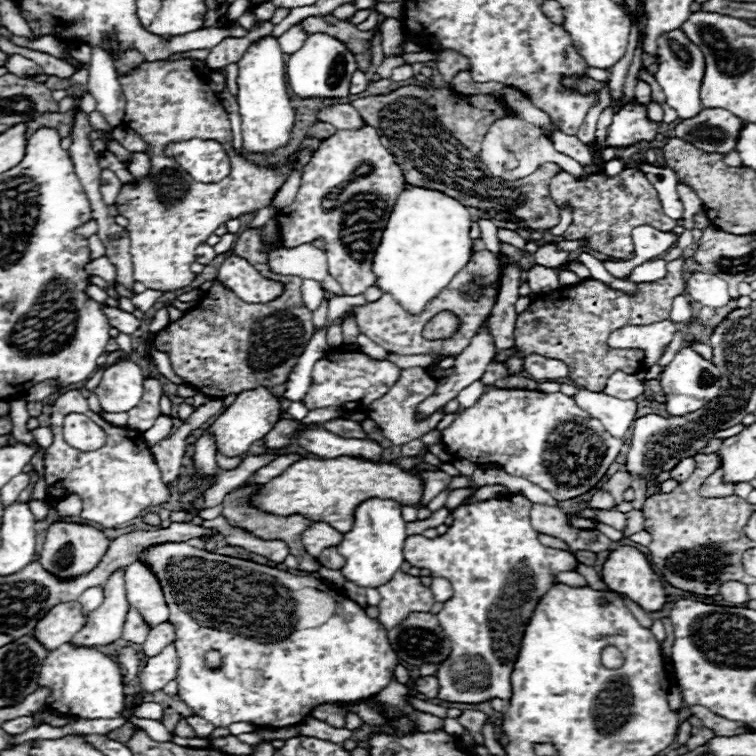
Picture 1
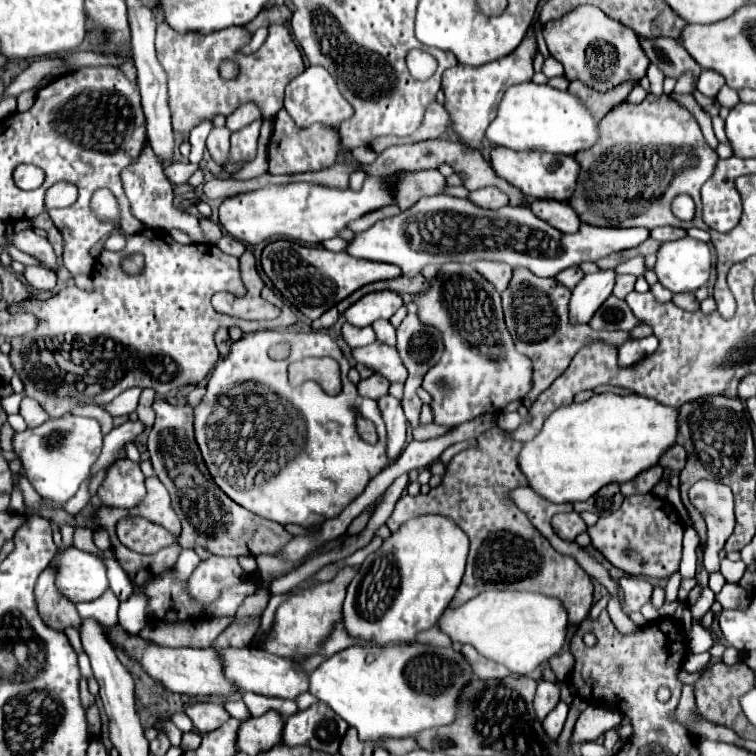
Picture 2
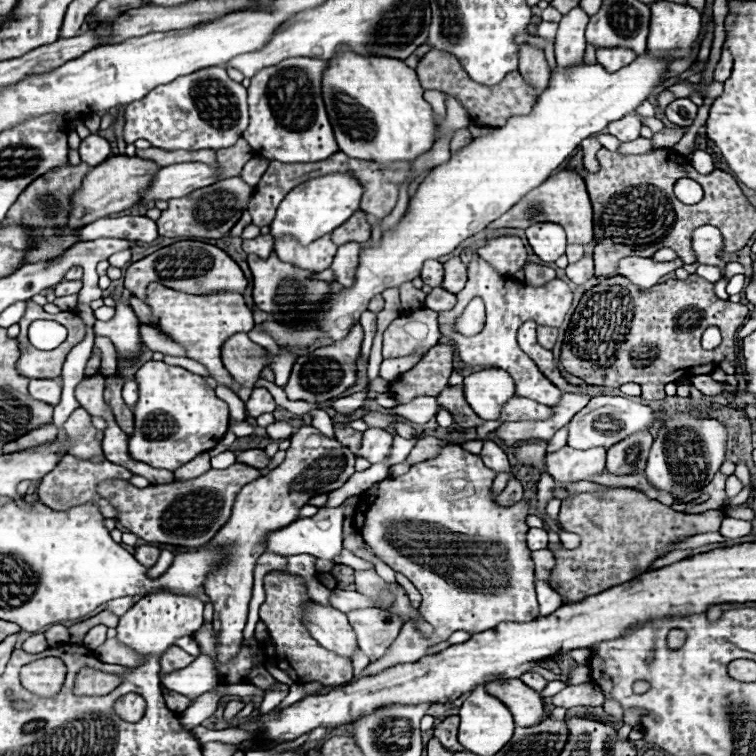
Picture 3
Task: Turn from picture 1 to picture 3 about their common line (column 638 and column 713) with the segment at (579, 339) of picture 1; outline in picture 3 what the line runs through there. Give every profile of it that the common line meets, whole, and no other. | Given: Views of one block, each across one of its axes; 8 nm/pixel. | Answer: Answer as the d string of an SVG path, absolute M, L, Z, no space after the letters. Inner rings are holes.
M690 274L686 280L666 280L646 290L638 290L624 276L614 276L602 280L598 286L594 286L582 296L564 336L560 362L570 374L582 378L586 384L620 388L622 384L636 382L642 386L644 400L662 400L666 396L664 386L668 382L686 380L696 374L710 374L716 370L714 366L718 366L722 360L728 360L734 366L736 360L734 334L744 324L746 316L748 316L748 308L744 304L720 300L714 294L714 284L708 284L704 278L698 278L696 274ZM708 326L720 328L724 338L724 348L704 350L700 346L700 338ZM646 346L652 346L652 358L642 358Z

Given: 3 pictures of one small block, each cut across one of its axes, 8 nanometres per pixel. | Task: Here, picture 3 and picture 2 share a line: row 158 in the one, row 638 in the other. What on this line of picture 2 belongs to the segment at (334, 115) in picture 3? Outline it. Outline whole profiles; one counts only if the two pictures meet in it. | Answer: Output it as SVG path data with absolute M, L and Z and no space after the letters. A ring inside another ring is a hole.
M424 514L404 522L396 532L390 534L390 538L382 542L380 550L366 556L358 574L348 584L342 608L346 630L356 638L372 640L378 646L384 646L388 642L414 642L416 634L432 628L442 616L442 612L448 608L464 576L466 556L468 536L452 518Z

